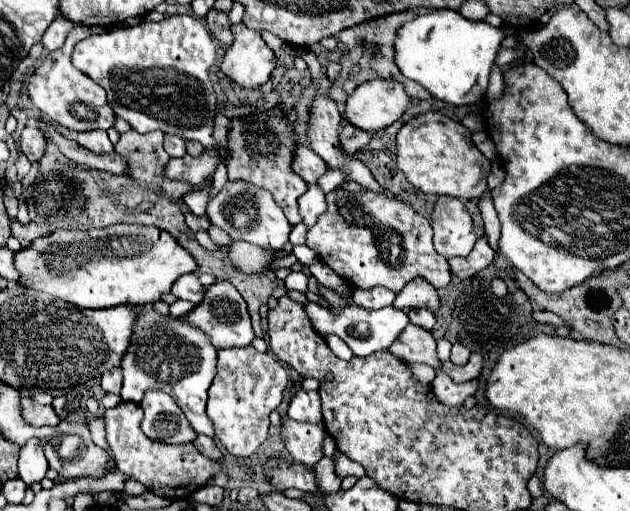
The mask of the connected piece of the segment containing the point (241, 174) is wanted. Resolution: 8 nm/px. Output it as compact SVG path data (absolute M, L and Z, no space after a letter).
M282 105L274 107L268 113L252 113L248 117L240 117L240 119L232 119L232 127L228 131L228 143L226 143L226 161L228 161L228 177L232 177L232 181L246 181L252 183L260 189L266 189L272 193L274 201L282 207L286 219L292 225L298 225L302 221L302 217L298 215L298 197L306 193L308 185L302 181L302 177L298 177L292 169L292 161L294 161L294 149L296 143L290 137L290 141L282 141L268 125L268 117L270 115L276 119L284 119L284 125L288 125L290 135L294 135L292 123L290 119L284 115Z

